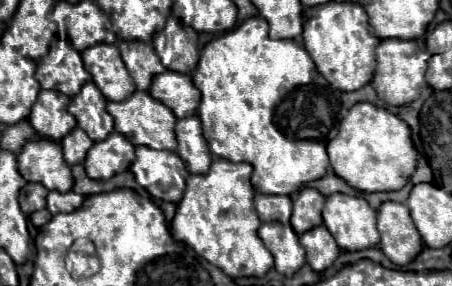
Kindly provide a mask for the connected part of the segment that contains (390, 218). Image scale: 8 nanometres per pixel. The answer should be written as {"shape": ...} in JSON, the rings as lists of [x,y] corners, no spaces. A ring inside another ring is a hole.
{"shape":[[[383,202],[377,210],[377,230],[381,234],[381,250],[397,266],[409,264],[423,250],[421,236],[405,204]]]}

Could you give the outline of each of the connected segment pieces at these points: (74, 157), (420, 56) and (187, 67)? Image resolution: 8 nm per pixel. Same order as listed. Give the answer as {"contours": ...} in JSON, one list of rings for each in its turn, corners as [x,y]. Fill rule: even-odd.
{"contours":[[[[73,128],[73,132],[69,132],[61,140],[61,146],[63,146],[63,156],[65,156],[67,164],[73,166],[73,164],[81,164],[85,160],[85,154],[93,146],[93,140],[81,128]]],[[[381,40],[375,54],[377,54],[377,68],[371,86],[375,88],[377,96],[391,106],[403,106],[417,100],[421,88],[425,86],[427,60],[431,58],[431,54],[423,48],[423,44],[417,40]]],[[[169,16],[165,28],[153,36],[153,48],[167,70],[191,74],[197,66],[197,32],[175,16]]]]}

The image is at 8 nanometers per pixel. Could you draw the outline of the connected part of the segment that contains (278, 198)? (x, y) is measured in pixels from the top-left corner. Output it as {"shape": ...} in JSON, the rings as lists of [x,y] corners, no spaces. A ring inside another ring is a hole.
{"shape":[[[255,194],[255,208],[261,222],[289,224],[293,204],[288,195]]]}

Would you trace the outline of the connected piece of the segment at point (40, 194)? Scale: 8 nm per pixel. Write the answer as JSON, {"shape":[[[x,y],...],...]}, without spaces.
{"shape":[[[29,182],[21,192],[19,192],[19,206],[23,210],[23,214],[33,214],[35,210],[45,208],[45,198],[47,198],[49,190],[43,184],[33,184]]]}

